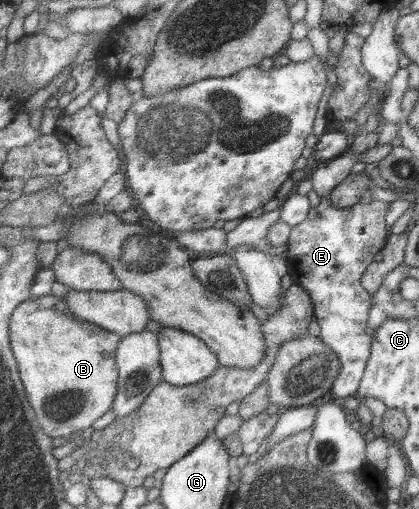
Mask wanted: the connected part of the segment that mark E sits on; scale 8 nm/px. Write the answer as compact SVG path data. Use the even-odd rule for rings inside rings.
M390 143L368 148L356 154L349 148L342 156L330 161L322 161L311 176L313 189L320 196L320 204L314 206L304 222L294 226L288 246L284 249L286 260L289 260L291 272L289 281L298 282L310 292L316 308L316 318L320 321L321 338L336 352L341 360L342 371L334 382L331 396L336 398L356 397L359 393L366 364L372 346L372 330L366 328L370 307L373 306L372 294L366 292L362 280L366 268L374 260L374 252L384 245L386 224L384 214L388 210L388 202L384 202L384 210L376 210L376 214L366 214L366 204L355 204L348 208L338 208L332 204L332 191L342 185L351 174L356 162L378 162L391 150Z

